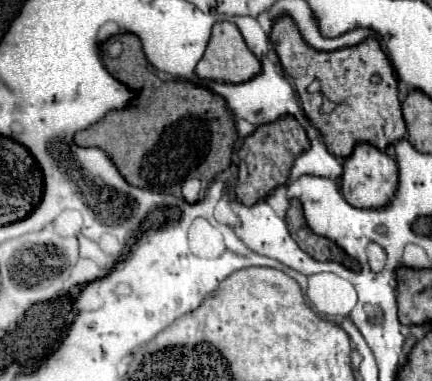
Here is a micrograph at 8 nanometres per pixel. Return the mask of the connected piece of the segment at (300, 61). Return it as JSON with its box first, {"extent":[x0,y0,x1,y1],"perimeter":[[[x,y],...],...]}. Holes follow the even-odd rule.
{"extent":[269,17,407,157],"perimeter":[[[281,17],[273,23],[269,39],[283,71],[293,81],[299,97],[303,97],[311,81],[317,79],[321,83],[321,93],[339,105],[329,115],[323,115],[323,119],[309,119],[319,129],[329,153],[333,153],[335,157],[349,157],[357,143],[371,143],[373,147],[383,151],[387,145],[405,137],[407,129],[397,97],[397,79],[387,55],[381,51],[379,43],[373,37],[355,47],[323,53],[311,49],[301,39],[291,17]],[[375,73],[383,79],[377,85],[371,83],[371,75]]]}

